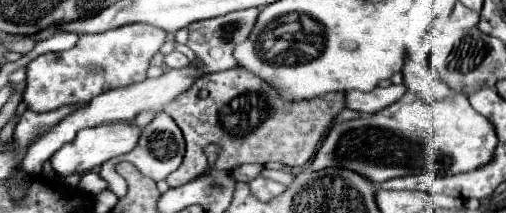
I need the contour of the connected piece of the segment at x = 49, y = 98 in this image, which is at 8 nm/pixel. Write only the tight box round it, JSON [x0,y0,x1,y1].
[24,24,166,112]

